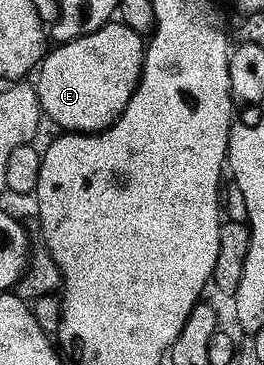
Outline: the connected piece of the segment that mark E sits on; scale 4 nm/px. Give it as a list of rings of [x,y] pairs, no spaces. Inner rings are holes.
[[[112,21],[96,33],[55,46],[42,60],[36,75],[43,116],[66,133],[97,135],[106,131],[128,109],[145,60],[143,36],[121,21]]]

